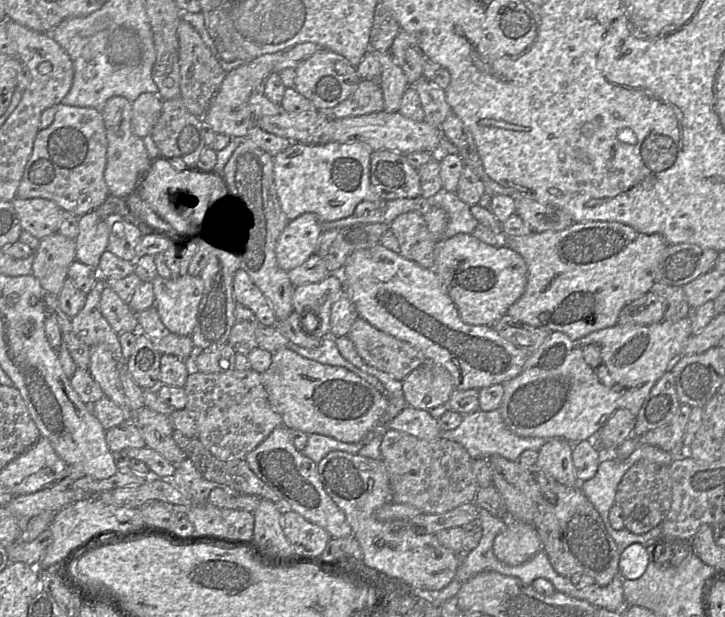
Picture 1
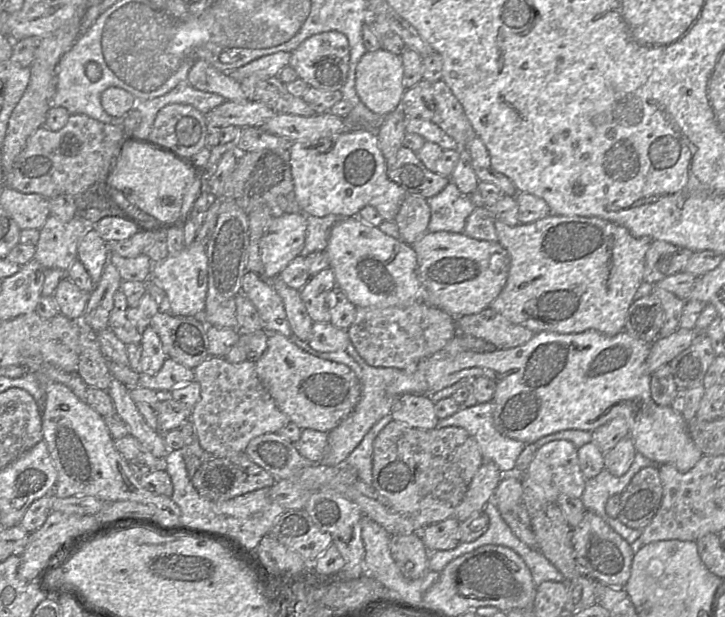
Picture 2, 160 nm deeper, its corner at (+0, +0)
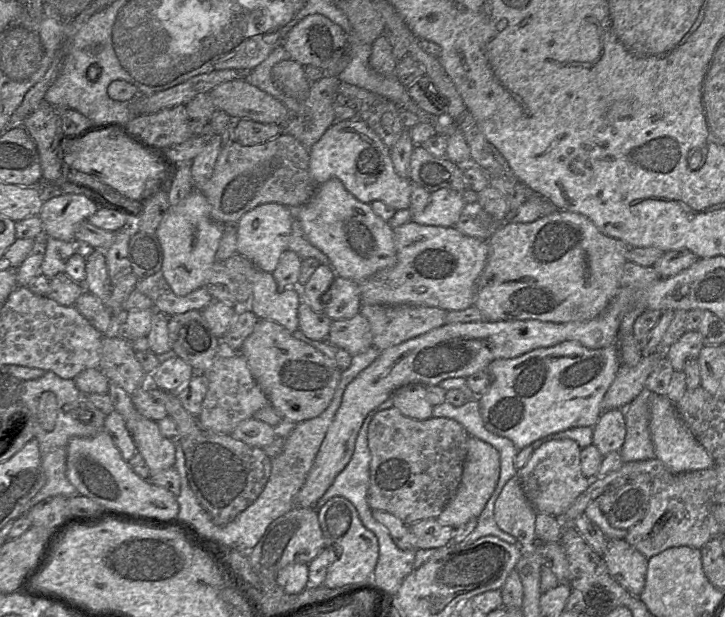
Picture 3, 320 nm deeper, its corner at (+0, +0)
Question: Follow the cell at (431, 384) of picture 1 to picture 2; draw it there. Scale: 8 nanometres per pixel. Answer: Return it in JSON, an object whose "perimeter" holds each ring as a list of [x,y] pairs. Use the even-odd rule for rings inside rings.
{"perimeter":[[[587,330],[582,333],[559,334],[555,332],[543,331],[535,333],[535,335],[525,344],[511,349],[496,349],[484,353],[475,353],[466,351],[444,359],[430,359],[430,357],[421,360],[417,364],[417,369],[423,372],[428,384],[427,395],[432,395],[448,386],[451,386],[460,380],[472,380],[477,377],[487,377],[496,384],[495,394],[492,401],[495,405],[493,420],[496,429],[504,436],[519,440],[525,444],[532,444],[544,436],[551,435],[564,430],[581,430],[592,432],[599,426],[611,421],[614,418],[622,417],[626,420],[629,427],[629,436],[632,438],[635,449],[649,460],[660,465],[672,465],[679,472],[685,473],[692,469],[703,456],[702,452],[692,440],[687,422],[682,413],[678,413],[671,406],[658,406],[650,394],[651,374],[648,373],[646,367],[646,358],[650,351],[651,343],[635,339],[622,331],[614,336],[607,336],[594,330]]]}

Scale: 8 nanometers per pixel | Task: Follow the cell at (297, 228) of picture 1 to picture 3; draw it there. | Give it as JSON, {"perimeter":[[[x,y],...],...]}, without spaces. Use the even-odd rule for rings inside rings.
{"perimeter":[[[274,202],[264,203],[249,210],[236,224],[237,252],[250,260],[260,271],[272,273],[276,269],[282,253],[288,249],[293,218],[294,215],[291,208]]]}

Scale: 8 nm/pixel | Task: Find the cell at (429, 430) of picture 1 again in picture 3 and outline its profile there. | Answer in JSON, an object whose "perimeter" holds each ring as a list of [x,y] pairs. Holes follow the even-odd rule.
{"perimeter":[[[423,385],[401,387],[394,392],[392,397],[393,407],[406,417],[415,420],[426,420],[433,417],[433,406],[427,399]]]}

